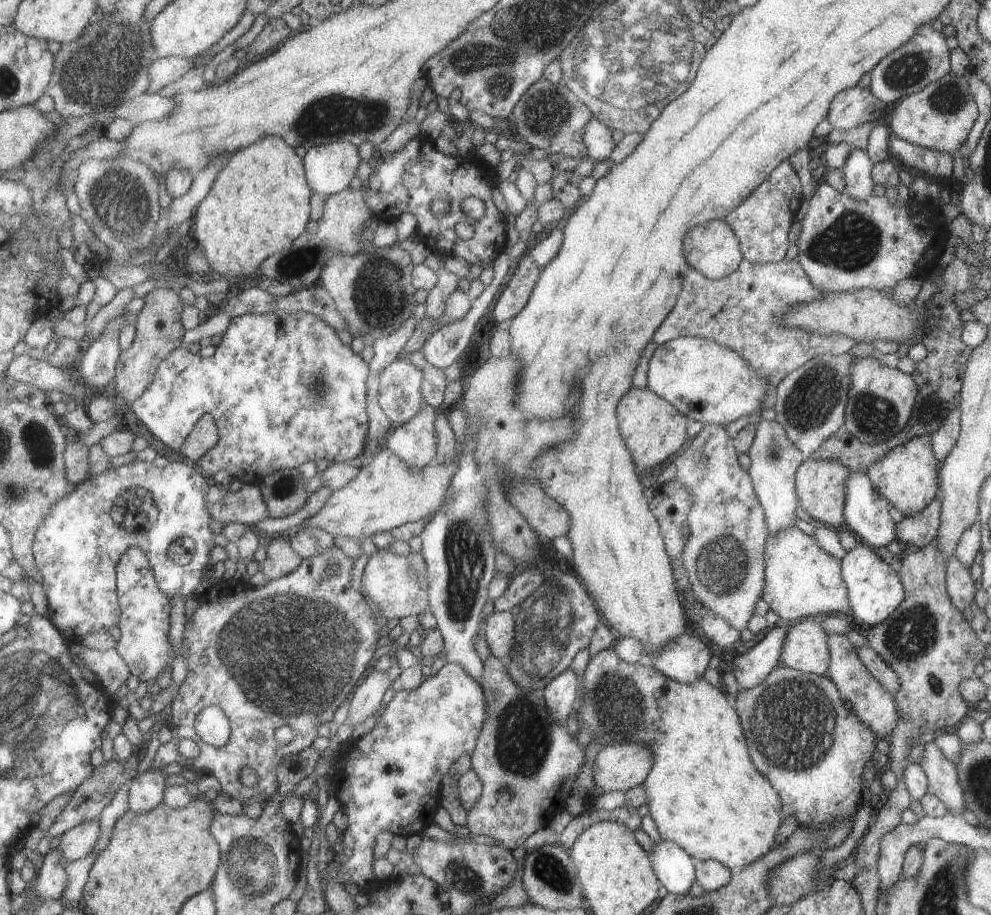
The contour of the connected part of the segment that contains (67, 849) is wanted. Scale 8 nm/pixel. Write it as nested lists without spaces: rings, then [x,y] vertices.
[[[93,819],[68,830],[61,836],[56,849],[62,852],[64,862],[69,864],[91,854],[99,836],[101,836],[99,819]]]

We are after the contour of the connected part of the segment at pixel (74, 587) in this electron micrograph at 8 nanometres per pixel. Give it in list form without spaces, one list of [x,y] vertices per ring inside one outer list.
[[[135,461],[134,463],[122,466],[121,468],[109,467],[109,469],[99,475],[89,477],[85,482],[77,486],[69,496],[63,497],[50,511],[50,515],[45,519],[41,528],[37,531],[36,541],[34,542],[34,555],[36,566],[43,578],[43,586],[48,594],[49,606],[52,610],[49,618],[55,623],[55,626],[64,634],[70,642],[79,642],[88,634],[97,631],[109,630],[111,626],[118,626],[121,618],[120,594],[118,593],[118,564],[120,558],[129,549],[143,549],[149,556],[150,563],[154,568],[158,585],[170,596],[187,598],[191,594],[200,594],[205,590],[205,568],[208,566],[211,549],[215,546],[213,542],[213,532],[211,532],[211,521],[214,520],[208,511],[208,490],[211,489],[212,479],[203,474],[202,470],[192,462],[172,462],[166,467],[159,468],[149,461]]]

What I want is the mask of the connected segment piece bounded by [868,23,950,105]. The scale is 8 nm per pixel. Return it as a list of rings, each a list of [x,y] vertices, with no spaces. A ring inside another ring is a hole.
[[[928,23],[916,28],[915,34],[889,51],[869,72],[870,82],[868,89],[878,101],[884,105],[895,103],[899,99],[908,97],[927,86],[930,82],[949,73],[949,51],[945,45],[947,33],[937,31]]]

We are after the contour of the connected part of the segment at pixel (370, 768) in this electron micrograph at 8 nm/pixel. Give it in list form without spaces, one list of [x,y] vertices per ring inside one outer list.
[[[445,663],[433,676],[422,679],[417,688],[398,690],[391,700],[379,710],[378,722],[362,737],[342,744],[333,760],[335,774],[331,780],[336,790],[335,798],[347,816],[346,829],[353,837],[354,845],[350,857],[342,858],[334,869],[335,880],[341,885],[351,882],[364,889],[367,882],[374,880],[371,859],[375,835],[381,831],[409,837],[421,833],[433,824],[433,815],[439,807],[437,794],[440,792],[442,776],[459,756],[470,756],[485,720],[484,692],[461,665]]]

